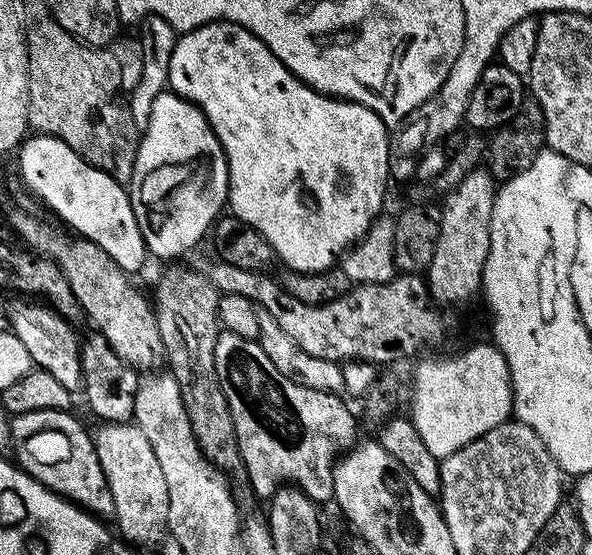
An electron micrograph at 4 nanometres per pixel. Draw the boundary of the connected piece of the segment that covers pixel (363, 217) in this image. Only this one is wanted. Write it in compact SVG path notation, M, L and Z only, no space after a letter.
M210 21L207 25L190 29L176 40L173 47L172 59L169 60L168 86L170 92L178 93L180 97L192 101L196 107L203 110L207 122L211 124L211 130L221 143L223 154L227 156L230 212L257 231L261 231L261 235L269 239L276 258L280 262L284 261L287 269L295 269L298 273L316 273L322 269L332 268L355 242L367 234L372 221L384 212L383 196L387 193L387 181L389 182L391 177L389 171L391 142L388 126L384 125L383 120L369 107L359 105L356 101L344 101L326 93L318 93L304 81L300 81L287 70L281 59L277 59L277 55L273 55L273 51L269 51L267 44L256 33L250 33L245 27L234 25L231 21Z

